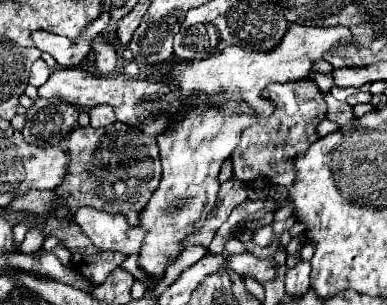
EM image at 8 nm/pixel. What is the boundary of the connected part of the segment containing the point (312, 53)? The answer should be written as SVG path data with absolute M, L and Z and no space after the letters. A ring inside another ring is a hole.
M289 23L281 43L271 51L243 51L231 45L207 59L169 63L169 73L163 73L159 81L167 83L173 91L179 91L185 101L193 97L199 99L199 103L193 103L193 107L187 105L185 113L181 115L183 119L169 123L169 129L157 137L163 175L157 191L139 217L139 225L147 229L139 265L147 273L161 279L165 267L181 253L179 241L199 227L199 223L203 223L207 217L207 211L213 209L219 193L219 169L223 161L233 153L235 145L239 145L241 133L247 127L263 123L275 111L275 103L261 95L265 87L269 83L309 77L315 61L323 61L325 55L333 55L339 45L351 45L353 41L351 31L341 25L305 27L299 23ZM243 103L253 109L253 115L241 113ZM171 205L175 205L177 211L163 213Z

